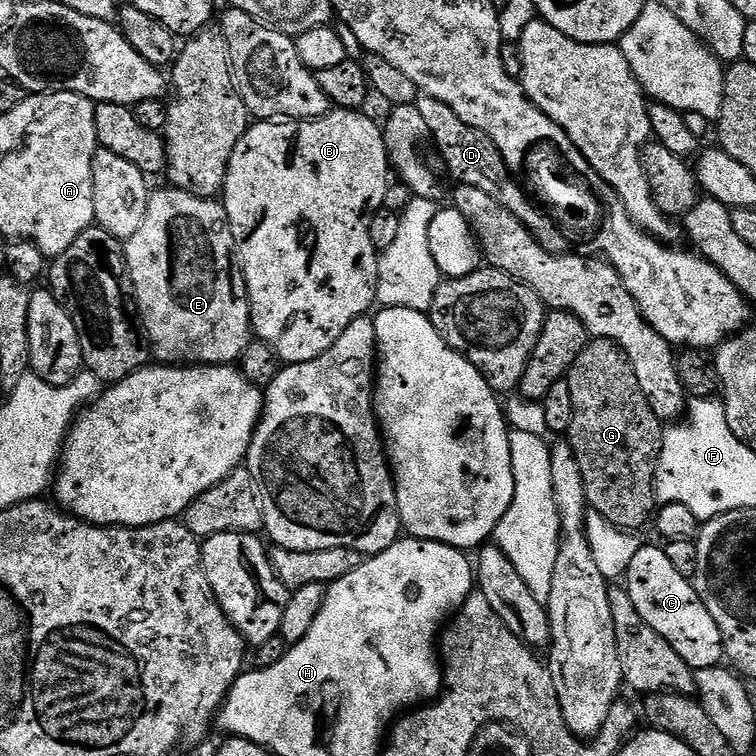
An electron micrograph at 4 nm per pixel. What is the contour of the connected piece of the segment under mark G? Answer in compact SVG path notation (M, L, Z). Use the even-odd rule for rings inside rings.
M596 338L589 342L582 350L582 354L578 354L578 358L574 358L574 366L570 366L570 370L566 373L566 378L570 382L570 395L572 401L574 401L574 422L570 422L570 430L566 434L566 442L574 450L574 458L578 458L578 466L582 470L582 482L586 490L589 509L602 514L602 518L606 518L608 523L613 524L616 528L621 530L640 530L636 528L642 527L647 520L649 523L658 508L656 467L660 461L660 451L664 445L665 425L658 418L658 414L654 414L654 410L650 410L650 402L646 402L646 394L642 394L642 386L638 386L638 378L634 375L634 366L630 366L626 354L613 340Z

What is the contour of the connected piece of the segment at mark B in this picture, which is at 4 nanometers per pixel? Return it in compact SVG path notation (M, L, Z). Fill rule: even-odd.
M333 107L331 112L313 120L283 122L261 120L248 127L246 134L242 134L238 146L234 146L234 154L230 154L230 166L224 183L222 203L228 215L230 230L234 234L236 243L234 256L248 287L252 331L255 339L259 343L271 346L274 354L285 365L310 362L326 354L326 350L330 350L330 346L334 346L334 342L338 342L338 338L346 334L346 326L350 326L350 322L354 322L360 316L369 315L377 303L380 256L370 240L370 224L375 212L384 207L384 199L390 185L390 179L388 179L390 165L384 141L384 129L379 123L375 124L366 113L367 111L364 110Z

